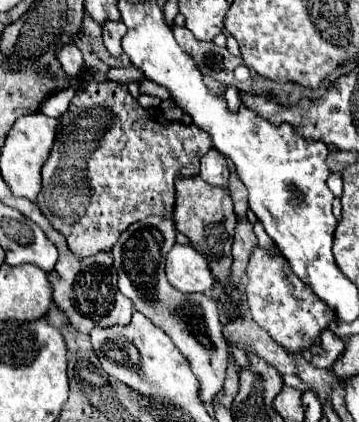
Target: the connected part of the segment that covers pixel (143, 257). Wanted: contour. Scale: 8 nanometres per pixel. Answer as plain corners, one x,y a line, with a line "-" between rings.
149,216
131,224
113,246
113,266
119,274
119,290
133,302
137,312
151,318
155,326
169,334
173,344
191,362
191,370
201,382
201,398
205,402
215,402
215,394
223,388
229,348
223,338
223,324
219,322
217,304
201,292
179,292
165,276
165,256
175,244
175,232
177,230
171,218

